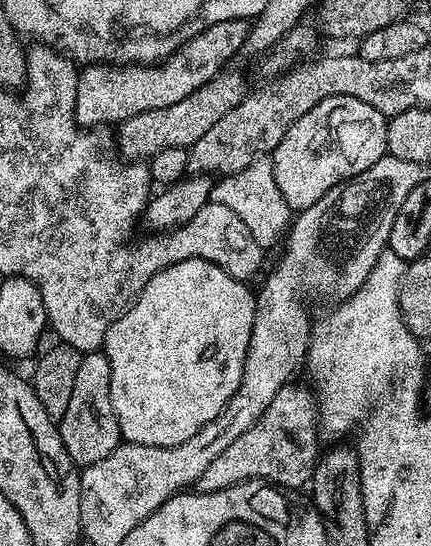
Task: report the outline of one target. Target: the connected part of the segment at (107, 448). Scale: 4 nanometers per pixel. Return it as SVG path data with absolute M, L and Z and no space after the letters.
M105 352L83 353L72 386L68 411L64 411L57 422L58 434L62 437L64 447L79 467L100 463L100 459L104 459L104 455L112 455L112 451L120 443L122 432L118 426L116 411L112 411L111 383L112 367Z

